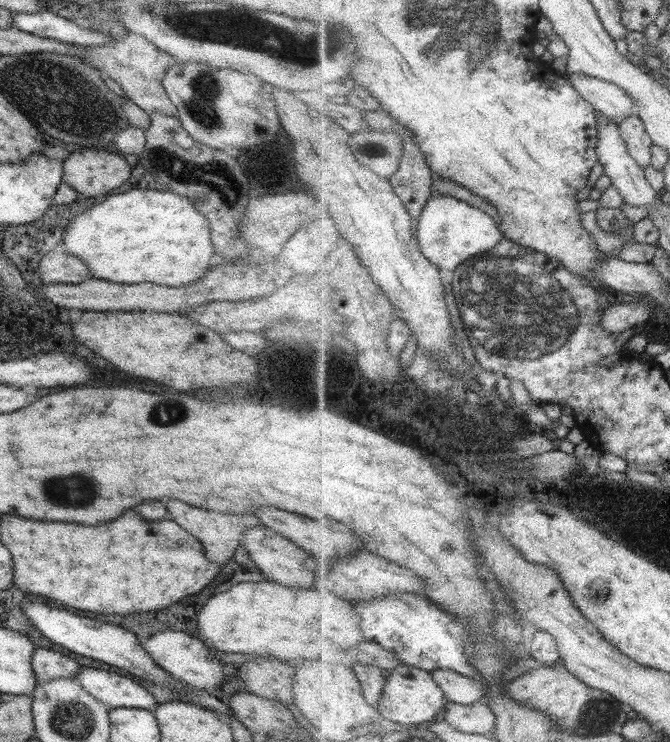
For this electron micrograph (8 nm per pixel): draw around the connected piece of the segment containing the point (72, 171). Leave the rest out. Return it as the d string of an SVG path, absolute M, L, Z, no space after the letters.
M84 148L64 162L64 182L84 196L111 194L130 178L128 162L107 149Z

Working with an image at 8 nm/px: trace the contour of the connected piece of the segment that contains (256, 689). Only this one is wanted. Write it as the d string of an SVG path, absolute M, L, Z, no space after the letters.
M250 658L241 666L244 682L252 693L267 700L277 701L292 707L293 684L296 666L292 662L270 662L264 658Z

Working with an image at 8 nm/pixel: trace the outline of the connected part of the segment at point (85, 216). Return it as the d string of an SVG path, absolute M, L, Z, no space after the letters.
M130 190L122 194L112 194L102 204L92 206L72 220L70 228L62 237L64 252L82 258L90 272L102 280L120 284L138 284L150 280L154 284L166 286L186 286L200 280L209 271L210 260L216 250L212 244L210 224L186 196L176 196L174 192L156 190Z

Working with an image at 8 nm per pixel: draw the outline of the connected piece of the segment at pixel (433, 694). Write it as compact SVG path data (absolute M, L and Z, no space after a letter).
M403 663L398 665L388 678L385 696L380 703L379 712L392 722L403 724L424 724L443 717L450 702L445 689L438 684L432 672Z

